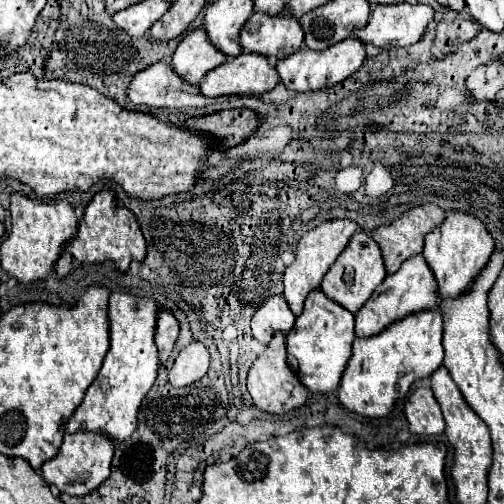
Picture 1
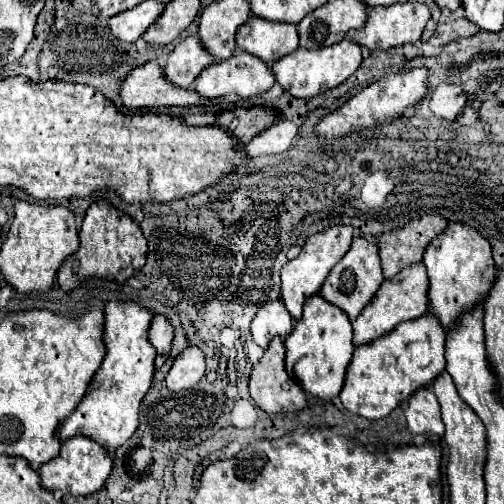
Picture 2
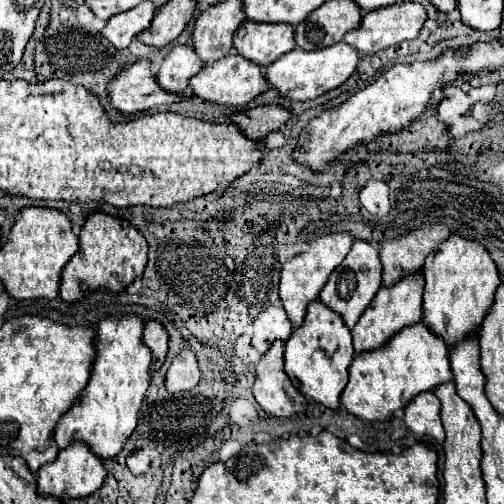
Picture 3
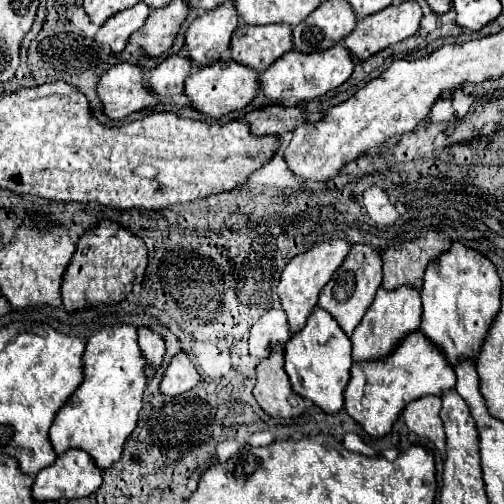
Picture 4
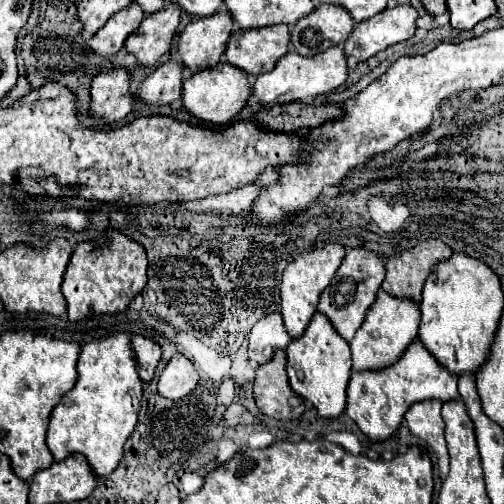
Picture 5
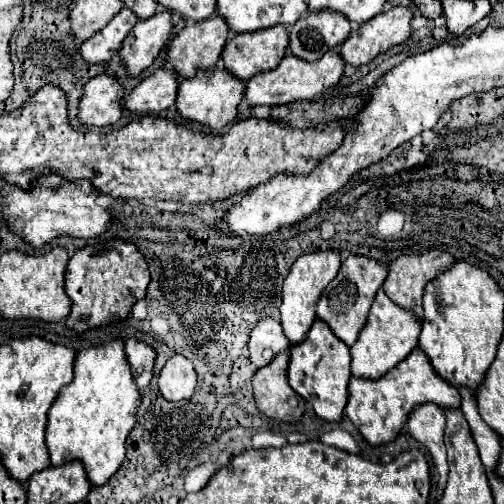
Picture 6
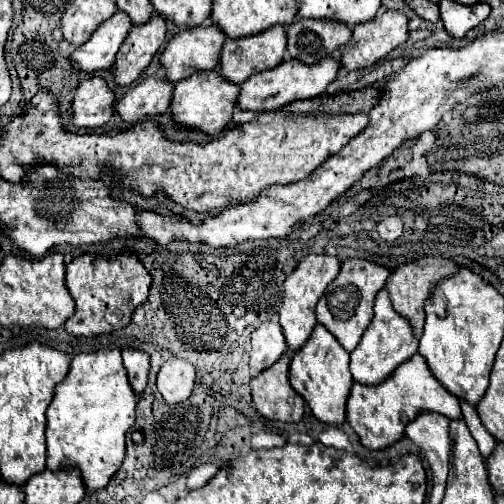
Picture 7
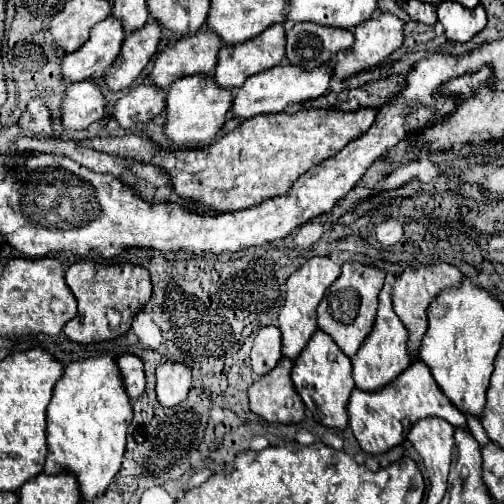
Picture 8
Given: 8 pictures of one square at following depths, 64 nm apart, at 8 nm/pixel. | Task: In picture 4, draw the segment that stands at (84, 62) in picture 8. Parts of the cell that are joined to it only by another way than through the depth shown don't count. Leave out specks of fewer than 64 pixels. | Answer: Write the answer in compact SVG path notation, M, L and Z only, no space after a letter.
M138 2L136 6L108 18L108 22L100 26L96 40L102 42L104 46L110 46L114 52L122 52L130 40L130 34L144 26L148 14L150 8L146 8L144 2Z

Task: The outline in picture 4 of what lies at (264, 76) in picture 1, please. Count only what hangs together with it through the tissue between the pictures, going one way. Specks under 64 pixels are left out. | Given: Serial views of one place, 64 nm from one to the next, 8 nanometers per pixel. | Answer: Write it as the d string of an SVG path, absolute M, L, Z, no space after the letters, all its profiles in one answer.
M222 58L216 64L198 68L186 78L186 94L188 98L192 98L194 108L214 118L220 118L234 110L244 110L258 92L260 92L258 72L244 64L238 64L232 58Z

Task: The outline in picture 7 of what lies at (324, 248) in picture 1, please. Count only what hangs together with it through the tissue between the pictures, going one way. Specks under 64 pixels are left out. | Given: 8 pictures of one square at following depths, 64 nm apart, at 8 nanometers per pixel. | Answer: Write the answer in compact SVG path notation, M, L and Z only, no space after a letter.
M308 254L306 258L300 260L300 264L294 268L292 274L286 276L284 280L284 300L280 306L280 326L286 336L286 344L290 352L296 352L310 336L312 328L316 326L316 304L320 296L324 294L326 286L338 276L340 270L340 260L330 254Z

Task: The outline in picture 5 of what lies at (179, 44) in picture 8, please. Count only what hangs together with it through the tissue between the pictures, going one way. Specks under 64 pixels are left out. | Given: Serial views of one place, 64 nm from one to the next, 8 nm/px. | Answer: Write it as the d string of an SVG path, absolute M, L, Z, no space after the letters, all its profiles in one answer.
M218 10L212 16L192 20L180 34L180 58L190 72L200 72L204 68L214 68L226 50L232 16L228 10Z

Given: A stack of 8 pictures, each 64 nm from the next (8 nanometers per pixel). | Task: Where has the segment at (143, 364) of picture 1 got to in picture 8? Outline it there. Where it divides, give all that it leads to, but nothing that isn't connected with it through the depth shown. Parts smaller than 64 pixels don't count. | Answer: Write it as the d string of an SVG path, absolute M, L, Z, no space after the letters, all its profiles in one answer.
M100 354L86 360L70 362L64 370L64 376L54 386L54 396L46 412L46 438L48 438L48 456L44 464L46 474L76 474L84 500L92 500L102 494L120 468L120 458L126 448L126 434L132 422L132 402L124 390L122 374L116 364L114 354Z

